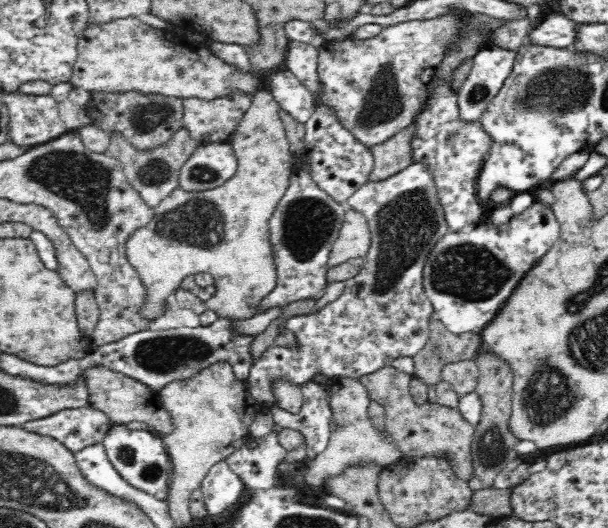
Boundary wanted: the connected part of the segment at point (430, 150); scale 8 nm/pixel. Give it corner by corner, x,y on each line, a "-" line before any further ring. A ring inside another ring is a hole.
439,79
435,85
438,89
430,95
432,99
426,101
416,115
419,130
412,140
412,161
426,160
435,170
446,221
452,232
461,231
485,220
484,204
476,196
476,179
493,140
484,133
479,122
464,123
459,119
454,91
449,91

